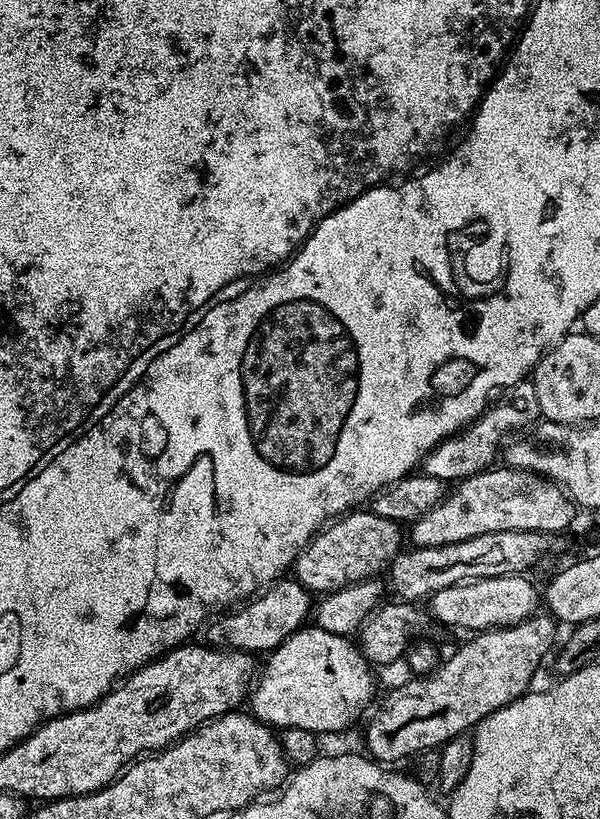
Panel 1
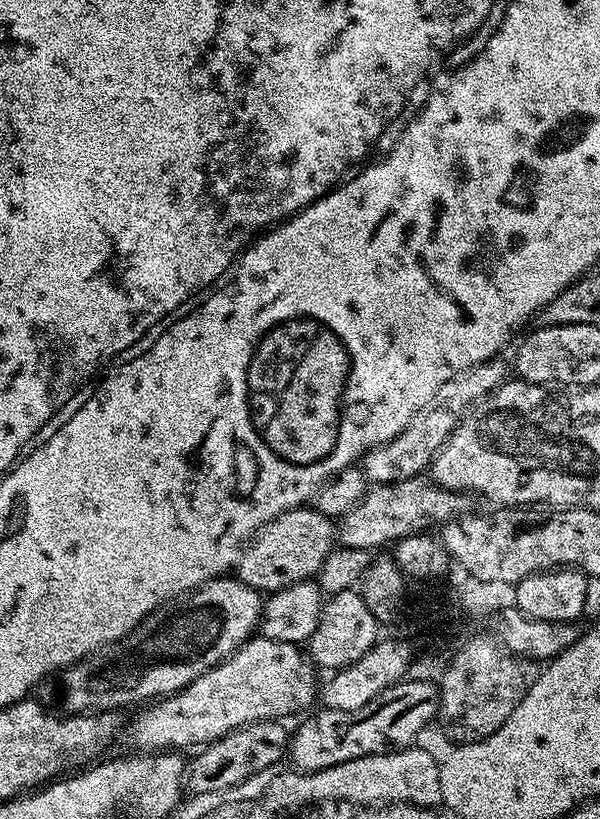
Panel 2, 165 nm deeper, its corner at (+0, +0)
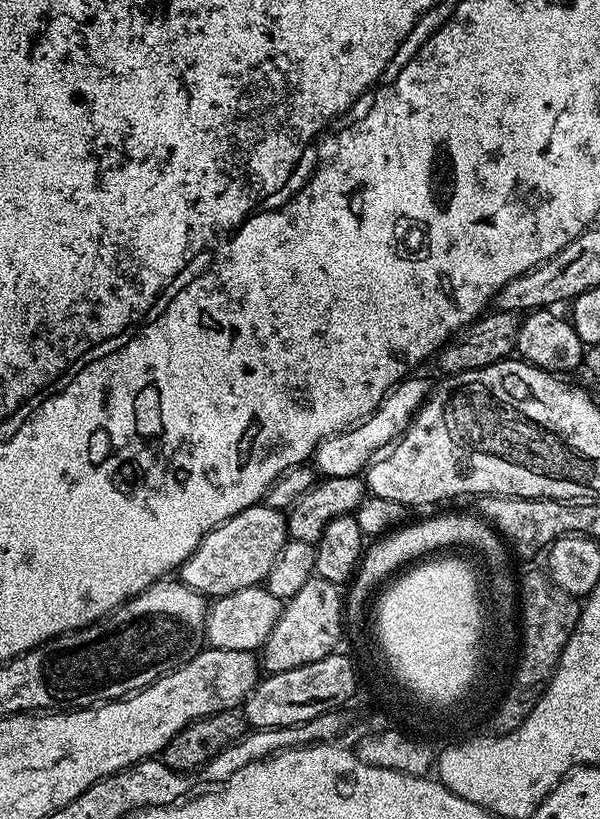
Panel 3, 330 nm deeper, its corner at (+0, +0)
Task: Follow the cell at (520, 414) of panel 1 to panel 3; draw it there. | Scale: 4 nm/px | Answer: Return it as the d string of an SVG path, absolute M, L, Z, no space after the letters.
M412 374L400 381L391 392L385 396L382 403L376 407L375 412L359 424L347 428L337 436L331 436L323 440L314 453L314 468L321 477L346 478L347 476L360 476L367 469L378 454L396 443L404 432L418 409L428 399L430 384L427 384L422 377Z

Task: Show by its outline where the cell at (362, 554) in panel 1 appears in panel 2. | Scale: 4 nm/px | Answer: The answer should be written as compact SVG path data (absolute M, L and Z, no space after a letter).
M315 507L291 508L265 524L252 537L234 565L235 575L246 586L255 588L261 594L271 594L292 584L312 580L326 562L337 536L333 521L316 511Z

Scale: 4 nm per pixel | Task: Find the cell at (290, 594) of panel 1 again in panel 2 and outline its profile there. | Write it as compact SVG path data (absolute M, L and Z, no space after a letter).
M217 578L208 580L201 588L165 604L157 612L140 622L140 627L120 640L115 640L106 648L100 648L88 656L83 656L69 668L40 681L38 685L39 703L53 713L66 716L99 714L111 710L121 710L127 704L136 704L139 700L152 702L157 698L180 692L190 682L210 671L215 664L221 664L228 656L233 656L246 641L252 639L260 627L260 613L264 611L264 600L255 588L246 586L239 578Z

